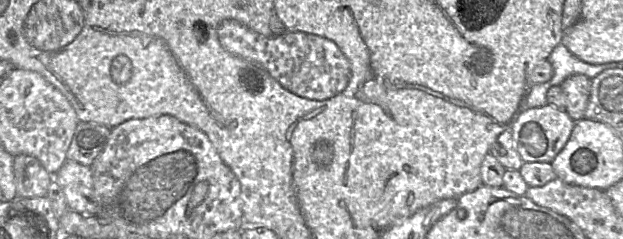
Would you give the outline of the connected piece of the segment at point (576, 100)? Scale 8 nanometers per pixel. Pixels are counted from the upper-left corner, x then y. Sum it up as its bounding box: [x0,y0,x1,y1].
[560,74,591,122]

